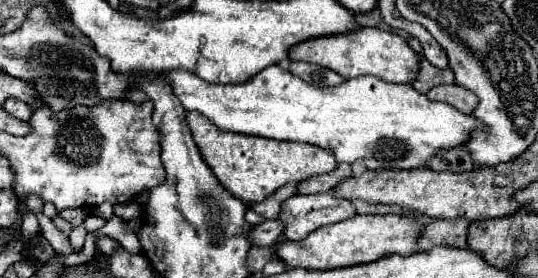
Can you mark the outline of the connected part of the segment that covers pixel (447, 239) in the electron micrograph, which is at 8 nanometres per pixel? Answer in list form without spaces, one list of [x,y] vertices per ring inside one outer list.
[[[433,219],[425,225],[417,239],[419,251],[429,251],[435,245],[467,247],[467,219]]]

